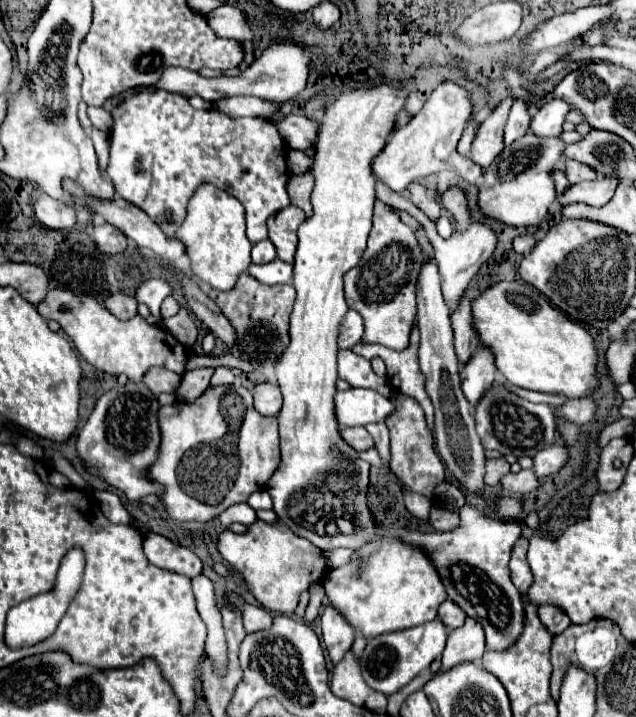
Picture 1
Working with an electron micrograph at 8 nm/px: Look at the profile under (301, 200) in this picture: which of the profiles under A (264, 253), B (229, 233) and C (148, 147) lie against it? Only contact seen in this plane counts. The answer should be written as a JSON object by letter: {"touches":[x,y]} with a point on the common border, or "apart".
{"A":"apart","B":"apart","C":{"touches":[287,190]}}

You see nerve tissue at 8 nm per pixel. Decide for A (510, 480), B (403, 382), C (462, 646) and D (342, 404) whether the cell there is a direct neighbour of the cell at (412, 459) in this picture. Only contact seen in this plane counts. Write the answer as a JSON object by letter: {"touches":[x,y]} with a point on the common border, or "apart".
{"A":"apart","B":{"touches":[418,404]},"C":"apart","D":{"touches":[393,408]}}

